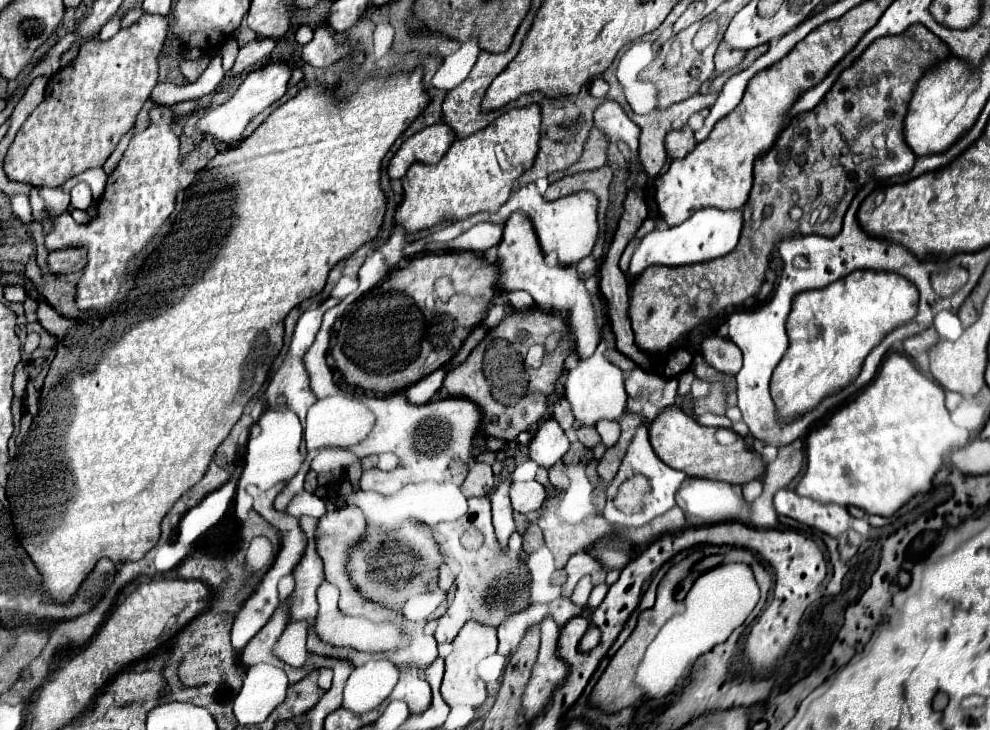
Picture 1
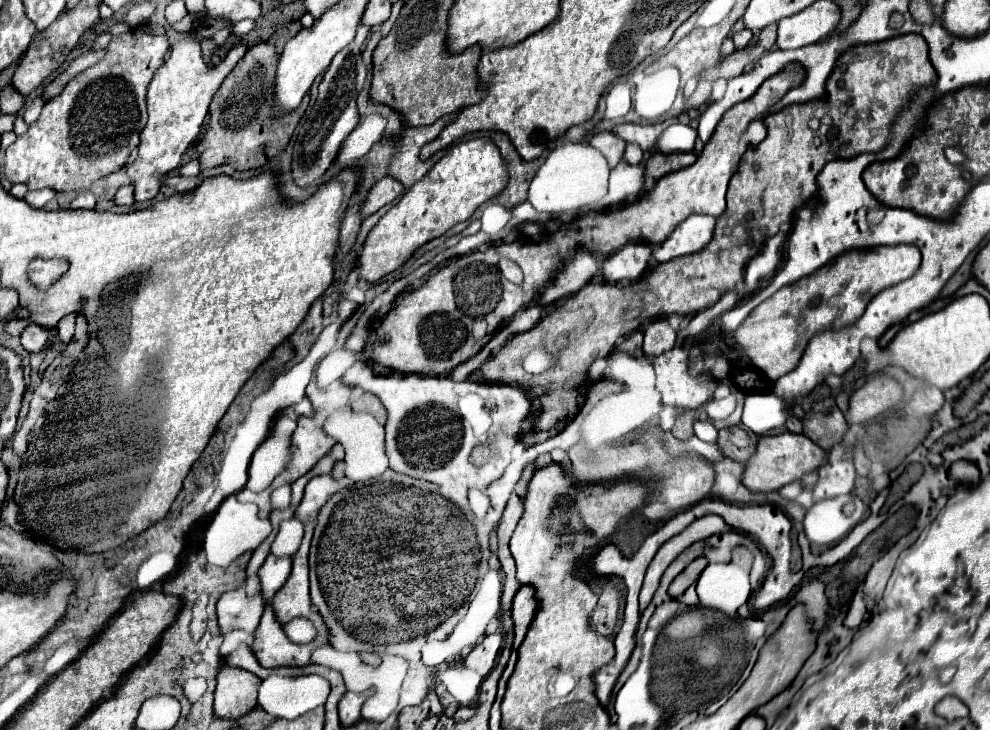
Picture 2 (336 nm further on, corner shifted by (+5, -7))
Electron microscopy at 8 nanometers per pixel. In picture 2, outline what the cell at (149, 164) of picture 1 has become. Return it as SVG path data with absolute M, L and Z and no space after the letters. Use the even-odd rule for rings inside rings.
M189 33L171 48L171 56L155 70L155 76L147 90L147 112L149 120L141 130L141 144L139 156L133 164L127 166L127 176L135 186L135 200L145 202L159 194L161 190L161 176L179 168L183 154L201 134L203 120L207 116L209 104L223 84L225 76L235 68L235 64L243 58L247 48L243 44L235 46L227 60L209 68L201 58L199 35Z

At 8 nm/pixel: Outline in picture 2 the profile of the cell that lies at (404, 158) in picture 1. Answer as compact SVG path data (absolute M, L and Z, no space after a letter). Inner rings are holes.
M393 176L381 178L381 180L369 190L369 196L367 196L367 200L365 200L363 208L361 208L363 216L369 216L369 214L377 212L381 206L397 200L403 192L405 192L405 186L403 186L397 178L393 178Z

